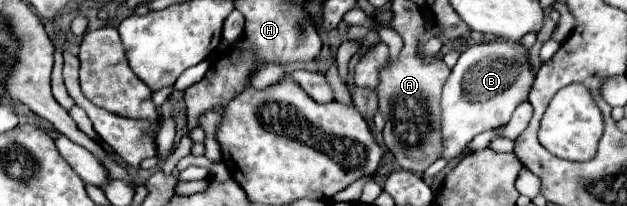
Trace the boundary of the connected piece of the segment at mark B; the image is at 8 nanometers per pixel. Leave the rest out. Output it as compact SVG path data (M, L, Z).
M495 39L479 41L467 47L457 65L451 69L443 85L441 111L443 111L443 155L445 159L461 157L465 145L479 133L505 125L513 111L529 97L535 75L529 63L529 51L521 41Z

